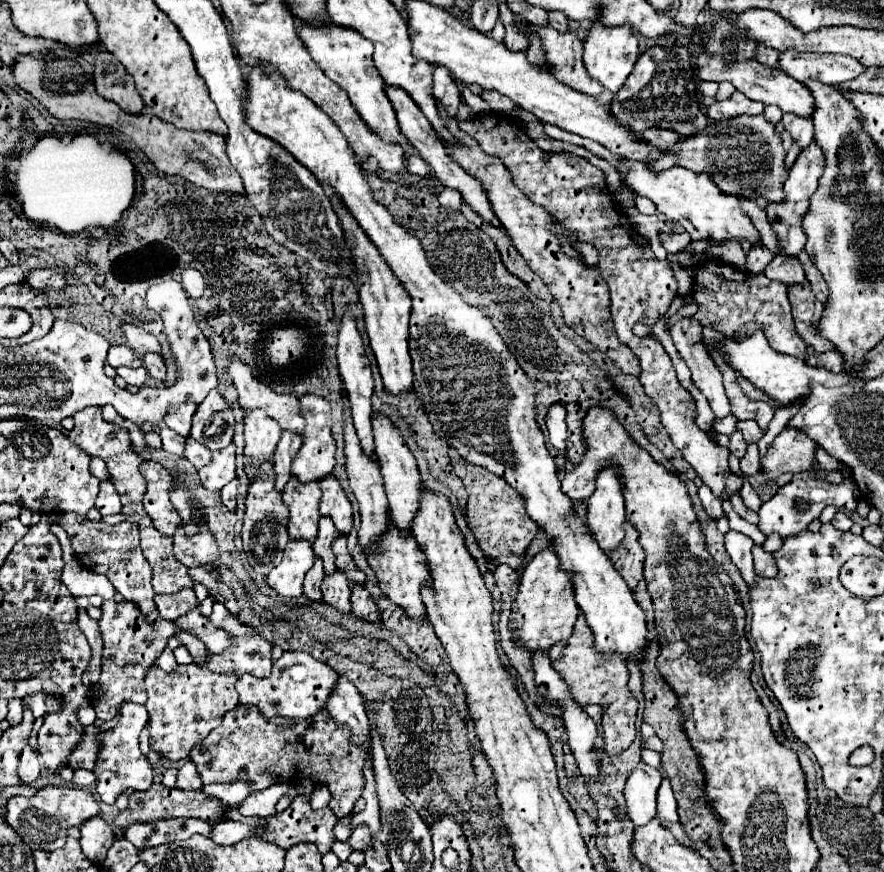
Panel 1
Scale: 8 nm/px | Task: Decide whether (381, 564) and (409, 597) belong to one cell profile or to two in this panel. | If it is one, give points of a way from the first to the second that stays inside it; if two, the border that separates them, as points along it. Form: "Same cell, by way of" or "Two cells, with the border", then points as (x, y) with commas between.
Same cell, by way of (397, 561)

